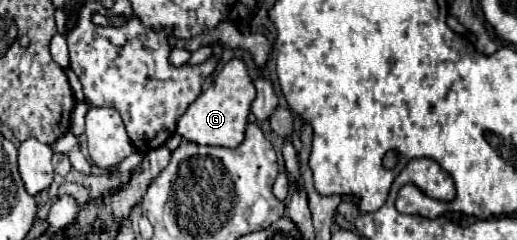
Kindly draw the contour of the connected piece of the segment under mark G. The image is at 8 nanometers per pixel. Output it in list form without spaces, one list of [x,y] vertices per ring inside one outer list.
[[[232,58],[224,64],[224,68],[216,74],[216,84],[204,90],[194,104],[190,104],[188,112],[178,120],[176,132],[196,144],[210,144],[210,146],[226,146],[236,148],[244,140],[244,130],[248,124],[250,104],[256,98],[254,82],[248,74],[248,66],[242,58]]]

